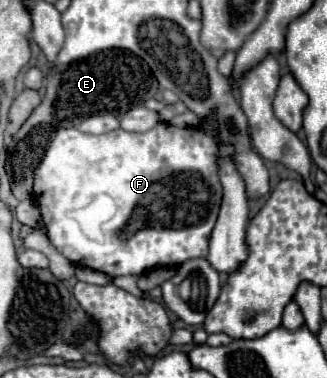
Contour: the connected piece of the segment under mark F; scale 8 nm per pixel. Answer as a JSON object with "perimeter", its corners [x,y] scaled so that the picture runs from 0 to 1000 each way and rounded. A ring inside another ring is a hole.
{"perimeter":[[[486,323],[474,339],[431,354],[346,344],[309,360],[260,354],[235,339],[193,339],[168,349],[107,450],[101,524],[119,545],[131,598],[150,614],[150,640],[211,693],[315,720],[339,735],[437,725],[462,709],[547,704],[566,688],[633,677],[645,608],[682,529],[664,418],[664,376],[621,339],[541,339]]]}

